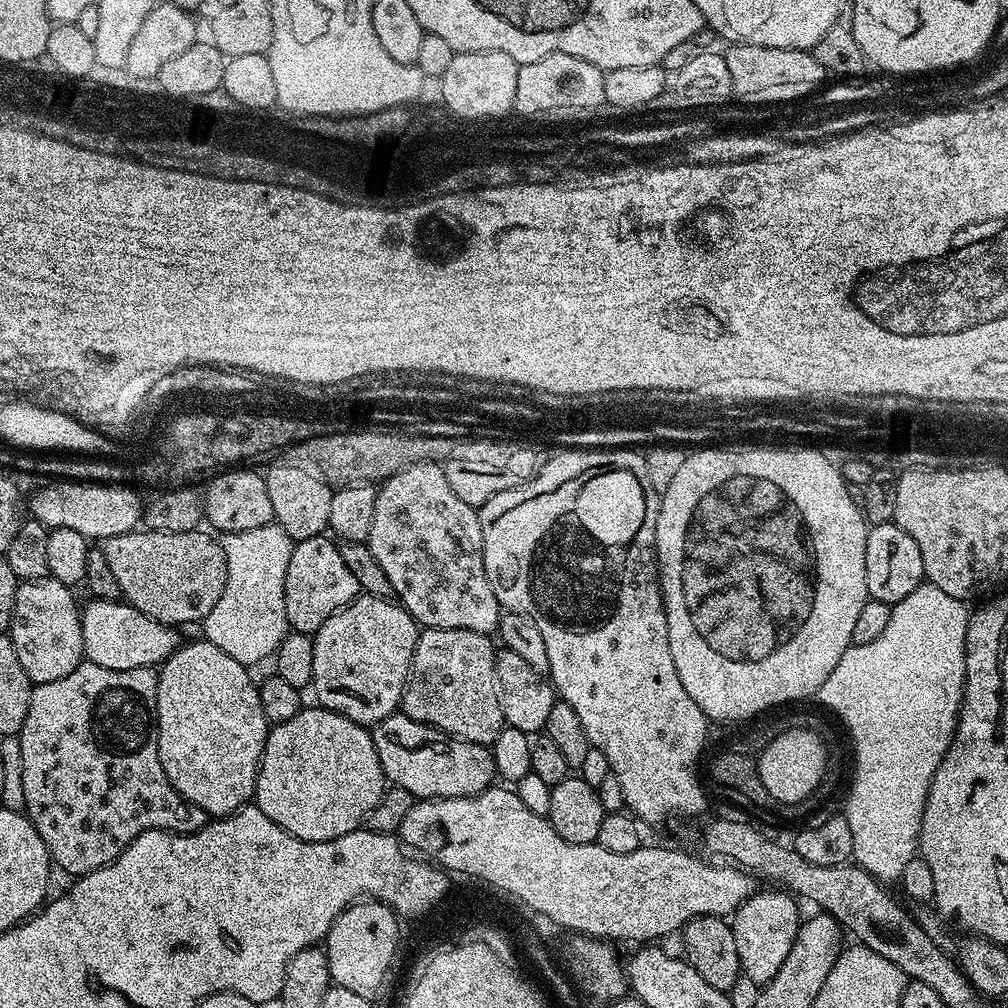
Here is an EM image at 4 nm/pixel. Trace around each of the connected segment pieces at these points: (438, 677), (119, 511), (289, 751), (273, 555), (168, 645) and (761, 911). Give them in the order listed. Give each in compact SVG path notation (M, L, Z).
M426 628L416 637L416 649L412 655L412 669L408 672L408 684L404 687L403 715L428 724L439 732L445 732L457 740L469 740L471 744L490 746L504 729L504 715L500 705L500 688L496 685L497 645L492 645L491 635L483 636L474 630L446 630Z
M48 482L30 500L31 519L44 524L49 530L65 528L78 530L89 542L103 542L118 534L133 531L141 523L145 505L140 496L128 486L102 484L99 482Z
M319 706L301 707L294 718L271 725L256 775L255 807L270 818L282 830L294 838L306 842L326 842L342 838L357 831L364 819L378 806L386 787L382 762L378 762L378 750L374 750L372 733L363 724L356 724L342 714Z
M275 522L254 530L225 532L219 541L226 554L226 590L222 590L218 606L206 614L202 636L218 650L226 650L234 662L253 666L267 656L275 657L276 648L290 631L286 618L286 566L290 566L294 541Z
M89 599L88 604L81 607L80 621L82 622L82 638L85 659L94 665L103 666L110 670L132 670L138 668L152 668L159 666L180 647L182 637L171 624L163 624L146 614L142 614L136 607L122 600Z
M757 890L745 904L741 904L731 917L734 946L738 946L740 971L756 983L756 986L769 984L782 970L782 962L786 962L786 954L790 954L790 946L794 946L794 938L802 923L801 905L795 895L784 890L763 892Z

